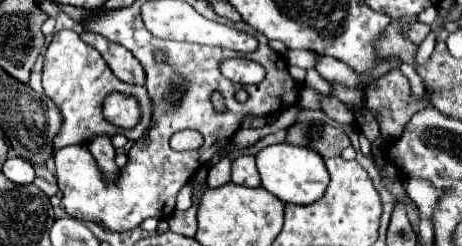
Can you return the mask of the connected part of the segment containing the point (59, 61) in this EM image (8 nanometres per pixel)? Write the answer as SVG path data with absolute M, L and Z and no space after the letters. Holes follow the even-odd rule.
M59 31L55 33L51 45L47 47L45 53L45 63L43 63L43 89L45 95L49 95L57 107L63 113L63 127L55 139L55 149L67 147L67 145L81 145L81 143L89 143L91 137L103 137L103 135L119 135L123 133L129 141L137 141L139 137L143 137L149 127L151 127L151 119L153 119L153 99L147 93L145 85L129 85L119 81L111 71L109 65L101 59L99 51L89 47L85 41L79 39L79 35L75 31ZM111 91L121 91L121 93L133 93L139 101L141 101L141 123L135 129L121 129L121 127L113 127L111 123L105 123L103 115L101 115L101 105L107 93Z

